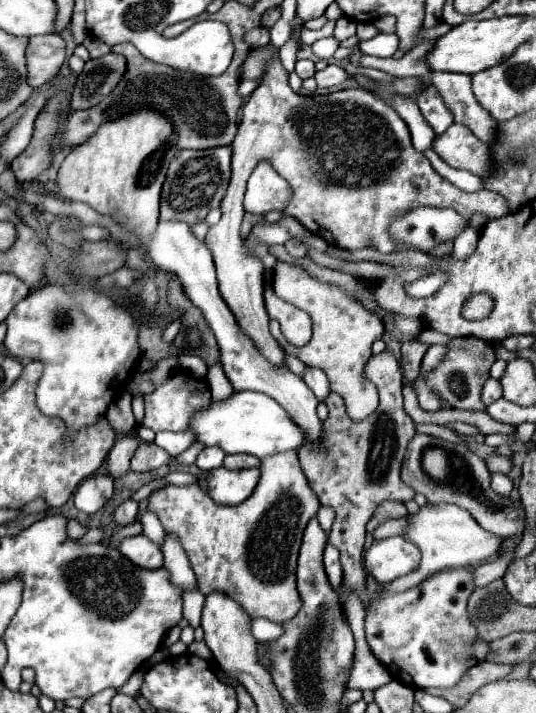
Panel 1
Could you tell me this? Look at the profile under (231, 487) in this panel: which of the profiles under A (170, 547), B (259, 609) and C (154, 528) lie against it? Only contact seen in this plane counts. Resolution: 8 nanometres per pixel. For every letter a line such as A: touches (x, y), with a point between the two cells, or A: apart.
A: apart
B: touches (229, 504)
C: apart

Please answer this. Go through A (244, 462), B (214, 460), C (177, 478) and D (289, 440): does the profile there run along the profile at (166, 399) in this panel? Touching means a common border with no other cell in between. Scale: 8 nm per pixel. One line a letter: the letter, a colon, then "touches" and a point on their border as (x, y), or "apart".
A: apart
B: apart
C: apart
D: touches (194, 413)

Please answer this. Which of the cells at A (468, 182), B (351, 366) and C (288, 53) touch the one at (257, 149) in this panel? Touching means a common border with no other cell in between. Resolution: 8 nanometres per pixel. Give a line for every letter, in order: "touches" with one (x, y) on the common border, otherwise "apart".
A: touches (446, 178)
B: touches (275, 338)
C: touches (282, 63)

